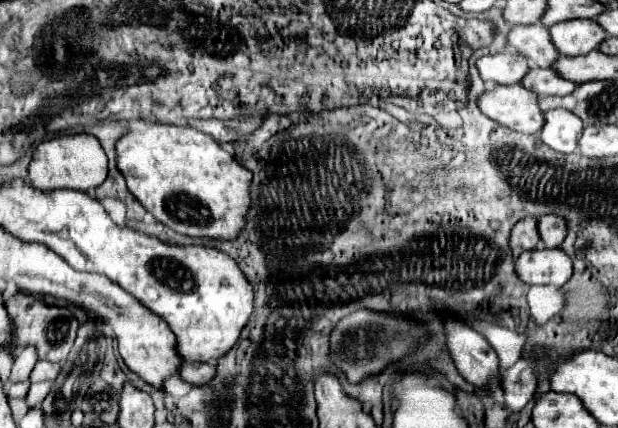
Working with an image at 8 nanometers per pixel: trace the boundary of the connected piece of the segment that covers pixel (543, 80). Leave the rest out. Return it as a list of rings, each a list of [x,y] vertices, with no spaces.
[[[536,65],[530,67],[530,71],[522,79],[522,85],[526,89],[538,93],[540,97],[544,97],[544,95],[568,95],[576,87],[576,83],[564,81],[564,77],[560,77],[560,73],[556,73],[556,69],[552,69],[552,67],[540,69]]]

